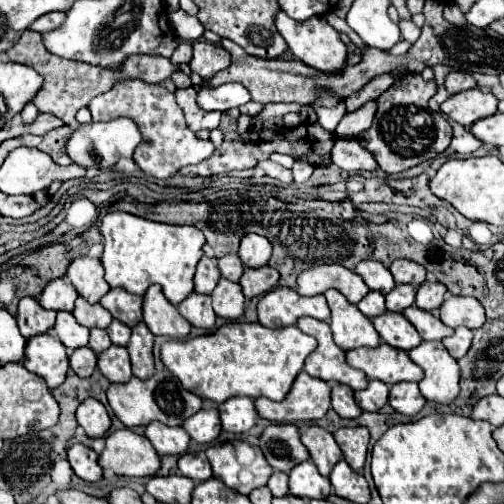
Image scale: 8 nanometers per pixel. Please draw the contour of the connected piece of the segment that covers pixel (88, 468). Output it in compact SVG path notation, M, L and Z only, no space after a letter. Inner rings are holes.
M77 443L77 445L69 447L67 459L69 459L69 463L71 463L71 467L73 467L73 471L75 471L75 475L79 479L89 481L89 483L95 483L95 481L101 479L103 471L101 471L101 467L97 463L99 455L93 449Z

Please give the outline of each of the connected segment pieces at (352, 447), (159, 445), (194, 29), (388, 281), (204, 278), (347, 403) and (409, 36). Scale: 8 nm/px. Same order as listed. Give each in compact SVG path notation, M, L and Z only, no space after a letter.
M347 427L339 429L335 435L335 441L339 443L347 465L353 471L361 471L365 465L367 457L367 447L369 447L369 433L365 427Z
M153 421L145 429L145 437L153 443L157 453L163 455L183 455L189 447L189 433L183 427L167 427L159 421Z
M181 9L175 11L175 13L169 13L169 21L173 25L175 35L181 41L197 41L203 35L203 25L199 23L199 19L183 13Z
M365 259L357 265L355 269L357 275L361 275L361 279L367 283L367 287L371 291L379 291L383 295L387 295L389 291L393 291L395 287L395 281L393 281L393 275L387 267L383 267L379 261L373 261L373 259Z
M201 257L195 273L195 293L211 295L219 279L221 279L221 273L217 269L217 261L209 257Z
M335 383L333 391L331 391L331 397L333 397L333 409L335 409L335 413L339 417L355 419L355 417L359 417L363 413L361 407L353 399L353 391L347 385Z
M403 21L403 23L399 23L399 27L401 27L401 37L407 39L409 43L413 43L421 33L421 29L413 21Z

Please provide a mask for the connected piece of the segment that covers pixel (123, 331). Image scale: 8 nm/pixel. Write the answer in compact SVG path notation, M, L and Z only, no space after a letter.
M113 319L113 323L109 325L107 333L109 333L109 339L111 339L111 343L115 343L115 345L119 345L119 347L125 347L125 345L129 343L131 329L129 329L127 325L123 325L121 321Z

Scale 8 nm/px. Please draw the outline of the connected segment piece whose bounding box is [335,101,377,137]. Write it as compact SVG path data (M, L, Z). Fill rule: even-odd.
M369 101L369 103L365 103L361 109L357 109L355 113L347 113L347 115L341 119L341 123L337 125L335 133L337 133L339 137L357 137L361 131L365 131L365 129L371 127L375 109L377 109L377 103L375 103L375 101Z

